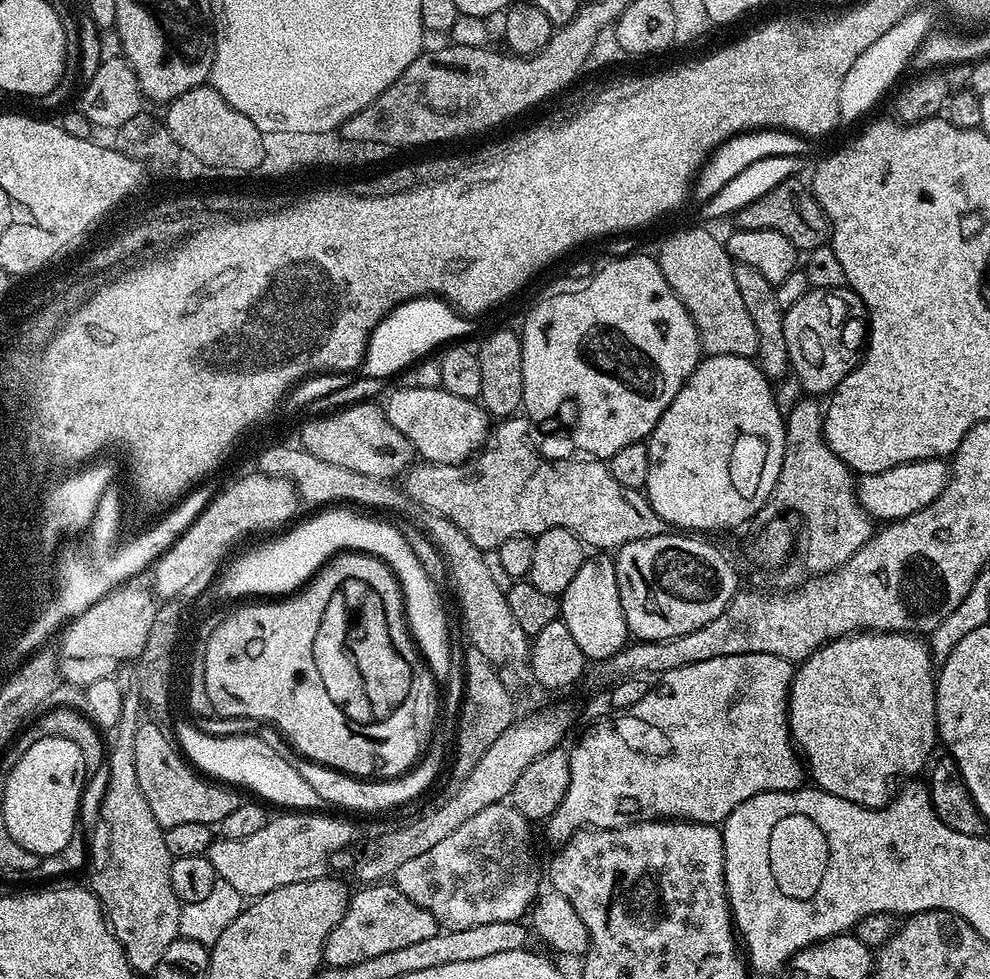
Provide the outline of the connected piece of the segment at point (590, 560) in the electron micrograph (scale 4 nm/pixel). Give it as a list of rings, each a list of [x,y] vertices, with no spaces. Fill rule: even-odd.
[[[592,554],[582,562],[578,574],[566,586],[560,597],[560,614],[574,642],[578,642],[582,654],[589,660],[607,662],[629,643],[630,633],[622,614],[622,598],[618,590],[616,562],[608,554]]]

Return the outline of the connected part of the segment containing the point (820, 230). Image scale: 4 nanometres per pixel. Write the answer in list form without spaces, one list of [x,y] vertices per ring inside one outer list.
[[[793,178],[782,181],[757,201],[742,206],[734,215],[735,227],[746,230],[774,230],[782,234],[782,238],[790,238],[792,245],[804,254],[811,252],[813,248],[825,247],[830,240],[828,219],[822,206],[802,180]]]

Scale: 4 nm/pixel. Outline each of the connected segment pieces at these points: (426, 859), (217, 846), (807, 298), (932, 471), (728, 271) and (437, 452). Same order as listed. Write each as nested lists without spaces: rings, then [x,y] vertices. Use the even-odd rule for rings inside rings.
[[[501,802],[478,810],[474,818],[458,826],[454,834],[446,834],[446,839],[437,842],[431,850],[410,858],[410,862],[398,866],[394,883],[410,902],[430,910],[437,925],[444,930],[467,930],[469,926],[482,926],[482,922],[510,922],[520,920],[531,909],[541,891],[542,868],[536,865],[536,852],[532,849],[533,825],[512,807],[511,803]]]
[[[296,810],[291,814],[273,815],[262,830],[250,834],[246,838],[216,838],[208,847],[206,853],[208,861],[214,866],[217,877],[230,882],[244,898],[255,898],[274,890],[278,886],[290,886],[294,882],[303,880],[318,880],[329,875],[328,867],[332,859],[339,854],[343,848],[348,848],[355,838],[356,832],[344,820],[336,816],[316,816],[320,814],[309,814],[304,810]]]
[[[812,288],[784,313],[786,350],[791,371],[796,372],[805,393],[831,393],[860,363],[866,348],[866,313],[851,288]]]
[[[943,459],[915,460],[909,464],[899,464],[878,474],[861,475],[856,486],[856,496],[869,516],[880,522],[901,520],[910,514],[918,514],[930,502],[942,494],[948,484],[949,465]]]
[[[684,228],[676,232],[660,248],[658,263],[670,290],[686,306],[696,329],[700,331],[700,347],[710,356],[747,356],[755,357],[758,346],[758,330],[754,330],[754,322],[742,302],[742,294],[738,294],[738,282],[734,282],[734,261],[728,255],[727,247],[712,232],[704,228]]]
[[[441,387],[398,388],[391,394],[384,411],[394,428],[411,442],[417,457],[430,464],[463,464],[483,449],[490,431],[490,417],[476,400],[458,398],[458,394],[450,394]]]

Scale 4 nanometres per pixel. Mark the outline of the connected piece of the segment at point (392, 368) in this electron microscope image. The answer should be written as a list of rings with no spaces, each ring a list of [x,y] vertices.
[[[420,297],[397,304],[380,324],[372,329],[368,338],[368,348],[364,351],[363,371],[372,376],[392,376],[403,373],[410,365],[417,363],[436,346],[460,340],[472,333],[477,321],[465,316],[447,301],[439,297]]]

